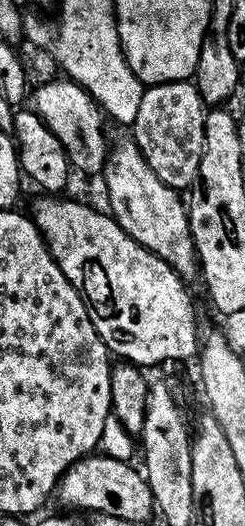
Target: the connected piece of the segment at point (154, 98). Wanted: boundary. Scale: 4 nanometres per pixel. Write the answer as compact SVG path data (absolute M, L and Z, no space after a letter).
M178 82L175 84L158 84L150 87L143 98L143 106L139 106L139 118L131 126L131 136L138 150L147 158L151 170L155 170L158 178L168 188L189 190L197 183L199 166L203 162L205 149L205 117L207 105L201 99L201 92L196 83Z

